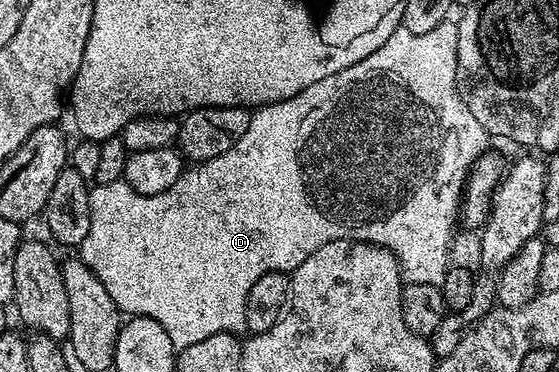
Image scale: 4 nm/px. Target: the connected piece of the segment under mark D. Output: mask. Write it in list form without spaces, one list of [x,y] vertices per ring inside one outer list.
[[[452,18],[434,26],[434,30],[426,30],[424,34],[416,34],[411,32],[409,28],[401,26],[397,28],[394,34],[390,34],[390,38],[386,38],[386,42],[382,42],[382,46],[378,46],[378,50],[374,50],[374,54],[362,58],[362,62],[354,62],[354,66],[346,66],[346,70],[338,70],[338,74],[330,74],[330,78],[322,78],[318,82],[314,82],[314,86],[306,86],[306,90],[302,90],[290,98],[279,100],[273,104],[261,104],[259,108],[252,112],[250,127],[246,130],[246,134],[242,134],[242,138],[238,138],[238,142],[234,142],[234,146],[230,146],[230,150],[226,150],[226,154],[218,154],[218,158],[210,158],[205,164],[189,167],[178,178],[178,182],[174,182],[174,186],[170,186],[170,190],[166,190],[162,194],[143,196],[132,189],[124,180],[106,182],[105,184],[93,183],[90,188],[90,231],[78,246],[79,259],[83,260],[87,268],[92,269],[93,274],[102,282],[102,286],[106,286],[106,294],[110,294],[110,298],[114,298],[114,302],[120,308],[121,313],[127,314],[129,317],[154,318],[160,323],[162,330],[166,330],[166,334],[170,334],[170,342],[177,350],[190,346],[194,342],[202,342],[202,338],[210,338],[210,334],[218,334],[219,332],[243,333],[245,331],[244,323],[246,322],[246,298],[250,294],[250,286],[254,286],[254,282],[258,282],[258,278],[262,278],[262,274],[267,272],[292,273],[295,268],[302,266],[302,262],[306,262],[306,258],[310,258],[310,254],[314,254],[314,250],[318,250],[318,246],[326,246],[326,242],[357,240],[367,244],[376,244],[380,248],[389,248],[396,255],[396,261],[400,264],[400,275],[405,284],[434,284],[438,286],[446,278],[450,267],[448,255],[452,252],[452,231],[455,230],[456,220],[458,224],[458,217],[462,212],[462,193],[468,171],[472,169],[476,159],[484,155],[489,147],[488,143],[490,143],[487,130],[482,126],[482,122],[478,122],[478,118],[474,118],[474,114],[470,114],[470,110],[466,110],[466,102],[462,102],[460,90],[456,87],[456,63],[458,62],[458,30],[456,26],[457,21]]]

